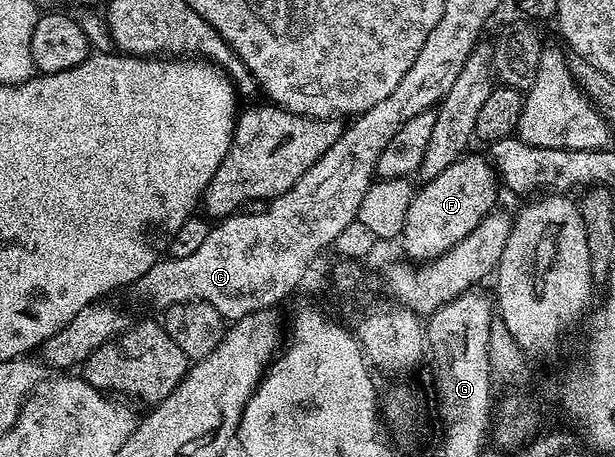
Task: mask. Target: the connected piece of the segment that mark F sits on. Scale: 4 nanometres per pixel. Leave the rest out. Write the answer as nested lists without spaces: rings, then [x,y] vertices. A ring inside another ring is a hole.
[[[471,156],[460,157],[452,165],[445,167],[445,171],[437,175],[437,179],[414,190],[401,234],[404,258],[422,263],[440,257],[445,251],[461,243],[461,239],[465,239],[465,235],[469,235],[469,231],[473,231],[473,227],[477,227],[477,223],[481,223],[481,219],[485,219],[496,208],[495,200],[499,197],[501,182],[495,167],[486,156]]]

